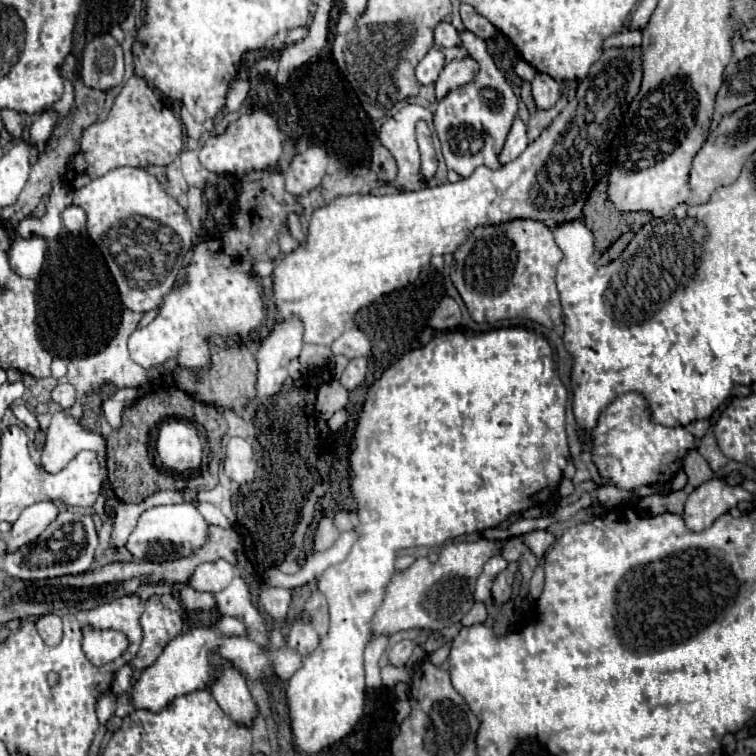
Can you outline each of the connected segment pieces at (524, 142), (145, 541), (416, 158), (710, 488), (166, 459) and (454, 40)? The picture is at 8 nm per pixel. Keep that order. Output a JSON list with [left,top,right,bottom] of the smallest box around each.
[[500,118,528,164],[126,502,210,562],[380,104,446,190],[682,478,752,532],[156,422,202,474],[434,22,460,48]]

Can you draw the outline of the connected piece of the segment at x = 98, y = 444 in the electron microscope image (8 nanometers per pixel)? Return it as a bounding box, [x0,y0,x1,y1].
[42,410,106,472]

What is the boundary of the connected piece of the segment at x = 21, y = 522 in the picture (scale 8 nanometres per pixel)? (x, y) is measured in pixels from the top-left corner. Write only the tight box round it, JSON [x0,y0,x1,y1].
[6,502,58,552]

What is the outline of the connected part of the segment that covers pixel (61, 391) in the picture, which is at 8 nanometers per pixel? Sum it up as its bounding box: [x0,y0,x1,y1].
[52,384,76,408]

